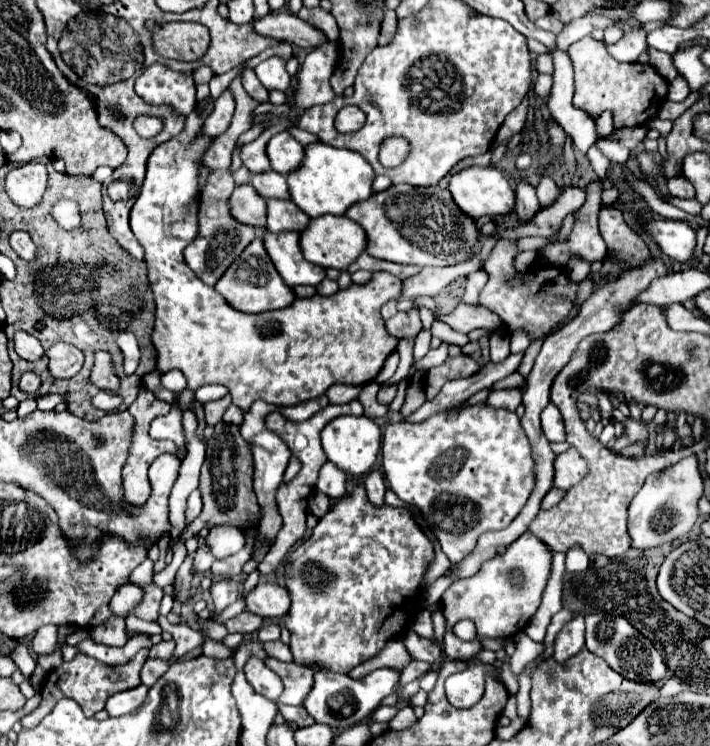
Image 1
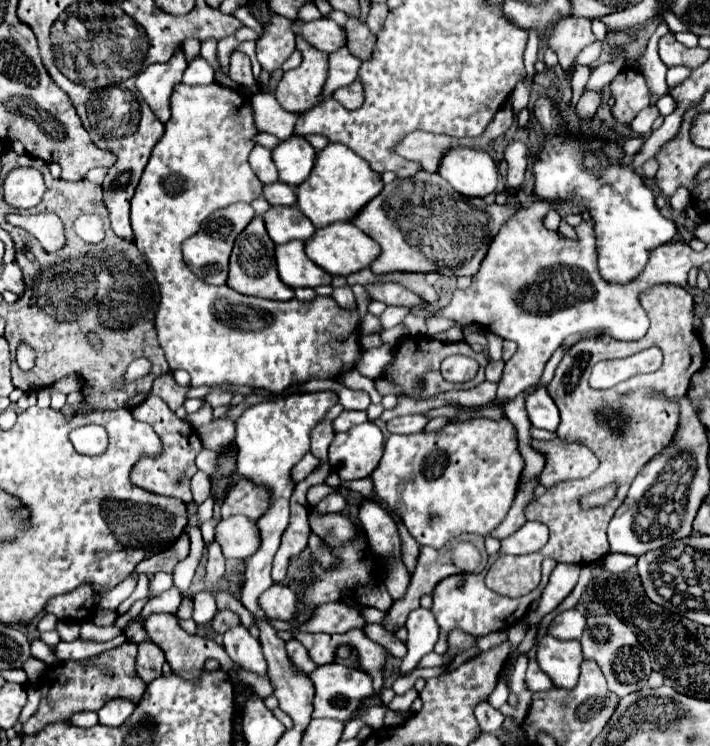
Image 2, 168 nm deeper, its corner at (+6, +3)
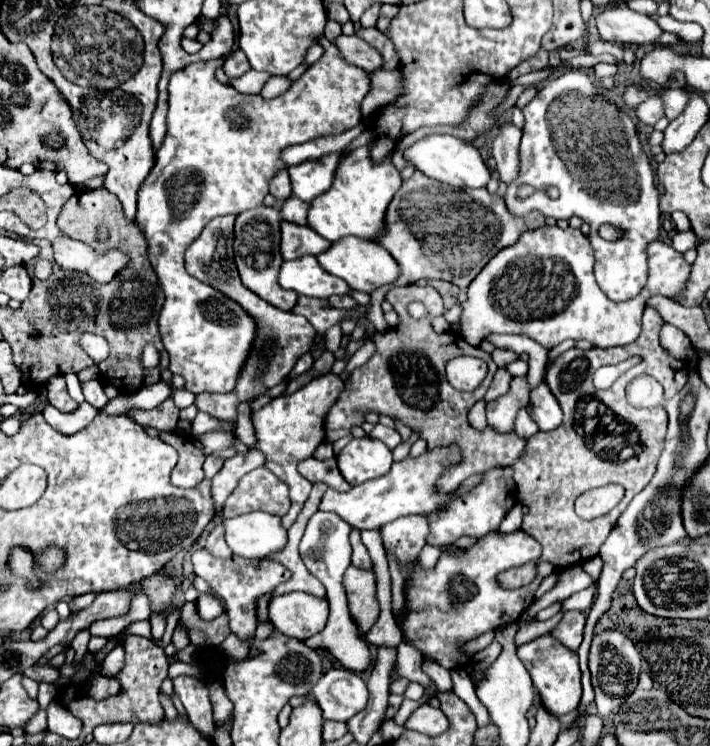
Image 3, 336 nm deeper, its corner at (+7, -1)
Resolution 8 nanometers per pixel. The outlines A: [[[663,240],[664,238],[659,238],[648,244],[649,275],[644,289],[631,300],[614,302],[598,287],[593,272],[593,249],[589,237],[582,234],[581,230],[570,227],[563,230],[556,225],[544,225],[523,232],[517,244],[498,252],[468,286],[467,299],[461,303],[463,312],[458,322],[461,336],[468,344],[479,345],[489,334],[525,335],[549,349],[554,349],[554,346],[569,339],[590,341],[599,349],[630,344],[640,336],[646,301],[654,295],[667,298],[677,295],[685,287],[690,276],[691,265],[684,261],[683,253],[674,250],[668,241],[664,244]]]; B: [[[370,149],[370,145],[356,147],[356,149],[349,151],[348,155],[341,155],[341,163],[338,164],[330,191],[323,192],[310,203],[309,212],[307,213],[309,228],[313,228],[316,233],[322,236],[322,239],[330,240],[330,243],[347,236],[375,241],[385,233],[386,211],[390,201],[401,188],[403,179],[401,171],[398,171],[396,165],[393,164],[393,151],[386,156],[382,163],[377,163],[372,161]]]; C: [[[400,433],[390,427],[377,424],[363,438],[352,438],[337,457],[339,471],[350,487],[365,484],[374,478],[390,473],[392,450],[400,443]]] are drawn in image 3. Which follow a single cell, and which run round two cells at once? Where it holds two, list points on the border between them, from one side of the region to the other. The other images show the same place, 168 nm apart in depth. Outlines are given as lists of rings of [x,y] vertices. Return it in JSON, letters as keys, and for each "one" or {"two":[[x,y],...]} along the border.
{"A":"one","B":"one","C":{"two":[[367,435],[374,439],[379,439],[391,450]]}}

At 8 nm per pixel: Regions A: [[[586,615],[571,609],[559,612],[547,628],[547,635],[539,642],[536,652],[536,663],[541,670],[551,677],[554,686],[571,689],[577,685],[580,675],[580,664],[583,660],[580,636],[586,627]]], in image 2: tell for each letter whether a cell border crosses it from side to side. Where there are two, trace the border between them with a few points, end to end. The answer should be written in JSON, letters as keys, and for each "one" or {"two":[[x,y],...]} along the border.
{"A":{"two":[[547,635],[553,635],[561,639],[579,639]]}}

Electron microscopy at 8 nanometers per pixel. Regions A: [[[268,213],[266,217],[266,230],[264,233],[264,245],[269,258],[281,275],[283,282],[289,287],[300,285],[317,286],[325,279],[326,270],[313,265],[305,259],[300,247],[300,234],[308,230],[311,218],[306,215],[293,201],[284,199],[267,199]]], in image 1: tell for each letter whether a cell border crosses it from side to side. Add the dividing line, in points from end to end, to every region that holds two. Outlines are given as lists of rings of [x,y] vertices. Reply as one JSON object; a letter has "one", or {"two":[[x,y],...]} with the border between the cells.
{"A":{"two":[[265,230],[274,233],[293,231],[299,234]]}}

